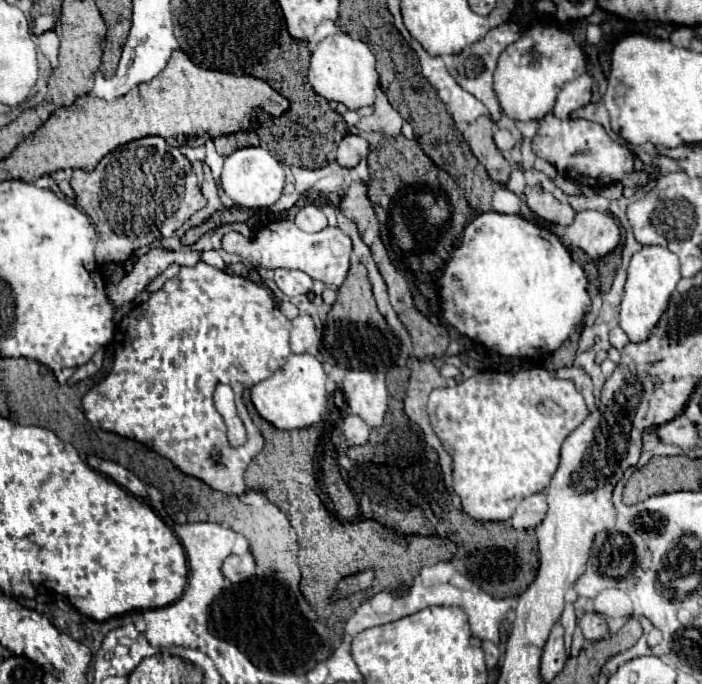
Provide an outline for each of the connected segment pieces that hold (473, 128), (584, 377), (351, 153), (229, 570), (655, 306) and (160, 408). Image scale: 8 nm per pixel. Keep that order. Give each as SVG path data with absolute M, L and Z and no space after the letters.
M481 116L469 124L469 128L463 132L463 136L465 136L467 144L471 146L475 158L487 168L489 176L499 184L507 184L513 166L505 160L501 150L495 146L491 128L493 128L491 118Z
M561 368L557 370L557 378L569 378L575 382L575 388L583 394L589 410L595 410L595 398L593 398L593 384L591 384L591 378L585 370L581 368Z
M347 134L341 142L339 142L339 148L337 148L337 162L351 170L355 168L369 152L369 142L363 138L363 136L357 136L357 134Z
M235 554L233 556L227 556L223 560L221 572L233 584L243 582L245 578L251 578L255 574L255 560L253 560L251 554L245 554L245 556L235 556Z
M645 246L637 254L633 254L631 264L627 268L627 284L621 302L621 322L619 322L631 342L643 342L651 336L651 330L657 326L659 318L667 310L671 294L679 280L681 280L679 258L673 252L665 250L663 246Z
M205 262L181 266L177 276L119 322L113 370L85 394L85 416L93 427L137 440L169 458L181 472L191 472L193 478L207 484L209 454L205 454L205 444L209 448L207 422L209 410L213 410L213 390L217 384L229 384L235 392L237 414L247 428L247 444L231 448L227 440L219 442L221 486L211 488L241 496L245 494L245 482L241 482L245 470L263 448L263 436L243 404L243 390L269 378L287 362L289 332L291 320L281 314L267 288Z

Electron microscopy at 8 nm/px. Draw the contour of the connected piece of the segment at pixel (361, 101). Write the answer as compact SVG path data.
M337 32L327 36L311 54L309 66L309 82L313 90L325 100L343 102L349 110L357 110L361 106L373 106L375 88L379 84L379 74L375 70L375 56L369 46L361 40L353 40L345 32Z

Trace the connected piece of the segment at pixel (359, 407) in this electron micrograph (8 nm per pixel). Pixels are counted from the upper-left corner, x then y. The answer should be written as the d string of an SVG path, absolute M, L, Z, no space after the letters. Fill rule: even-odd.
M347 370L341 390L353 414L363 418L371 428L383 424L389 394L379 374L369 370Z

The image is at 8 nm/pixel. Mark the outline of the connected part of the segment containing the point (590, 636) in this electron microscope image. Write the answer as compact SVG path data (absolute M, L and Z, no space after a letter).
M597 612L583 614L583 616L579 618L579 628L581 628L583 636L585 636L587 640L591 640L591 642L601 640L603 636L607 636L607 630L609 630L605 618L603 618L601 614L597 614Z

